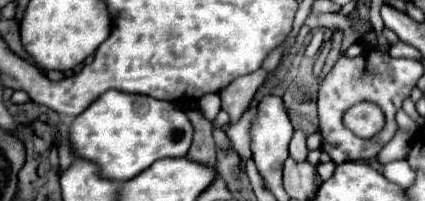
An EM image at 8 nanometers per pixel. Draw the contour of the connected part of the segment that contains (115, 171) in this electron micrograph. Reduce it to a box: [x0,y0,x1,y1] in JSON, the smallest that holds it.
[69,91,193,181]

